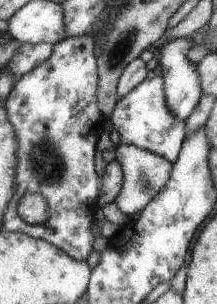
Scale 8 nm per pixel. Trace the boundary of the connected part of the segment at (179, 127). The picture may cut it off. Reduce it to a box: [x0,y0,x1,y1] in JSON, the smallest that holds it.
[109,70,186,163]

